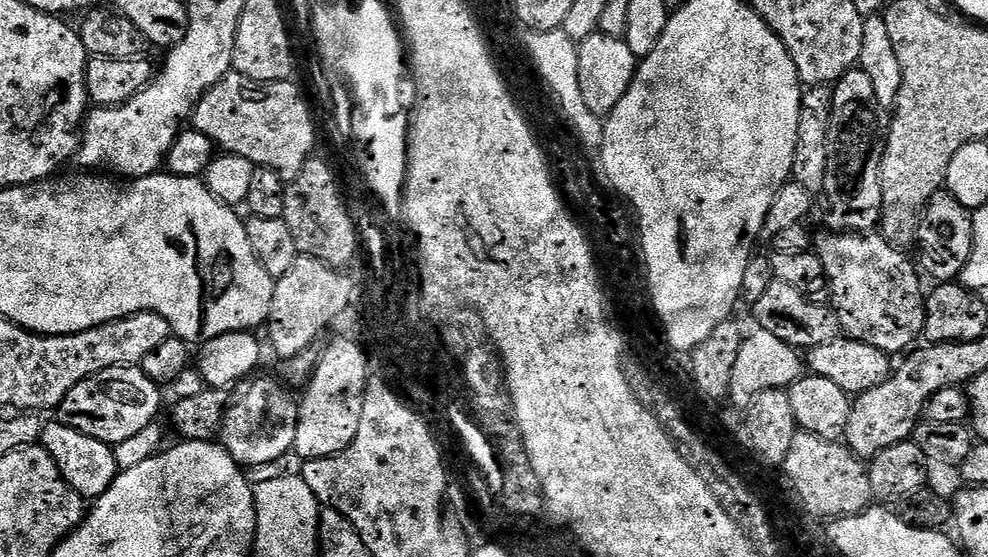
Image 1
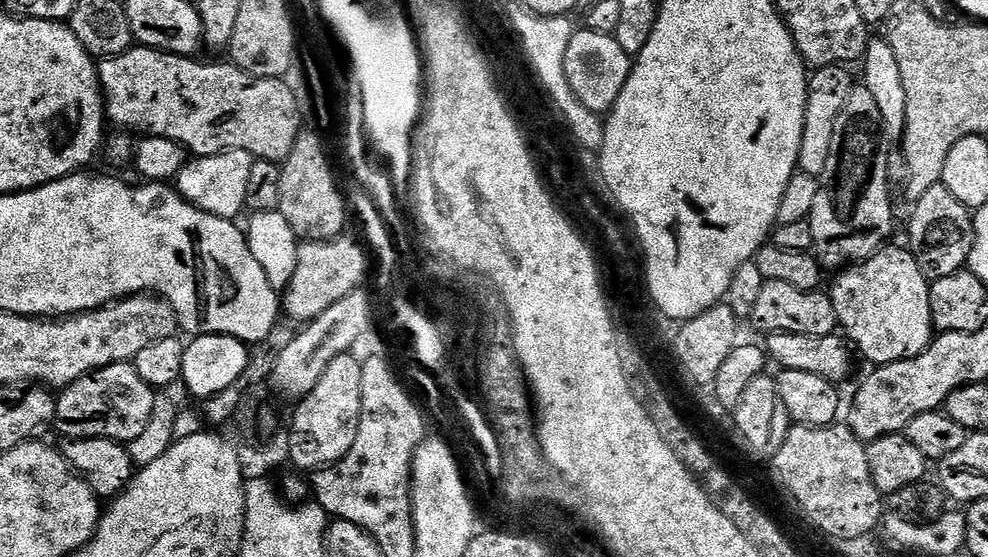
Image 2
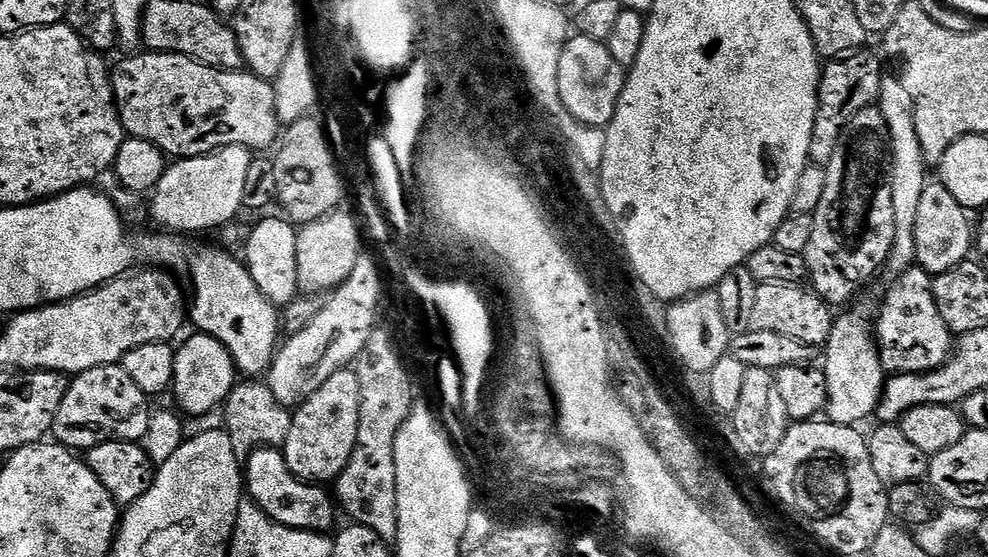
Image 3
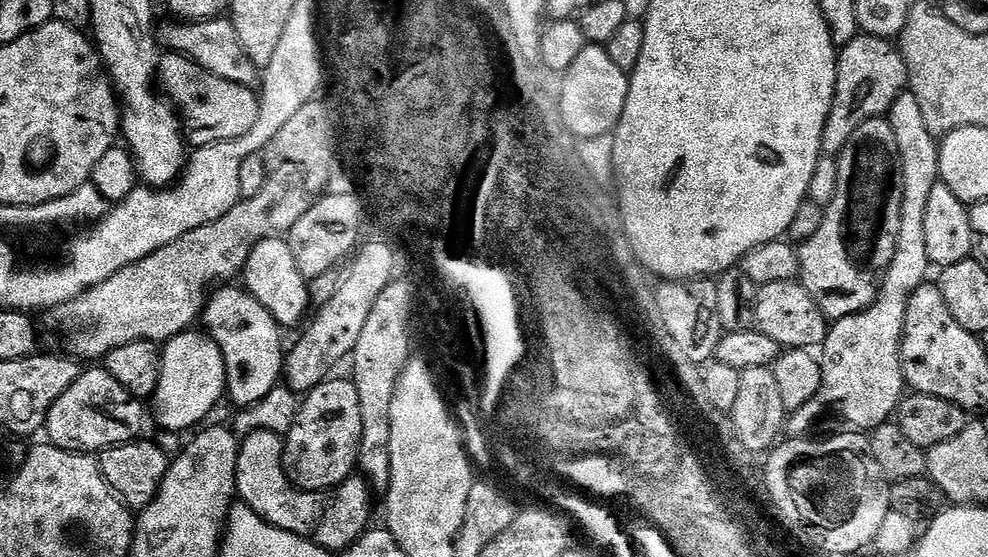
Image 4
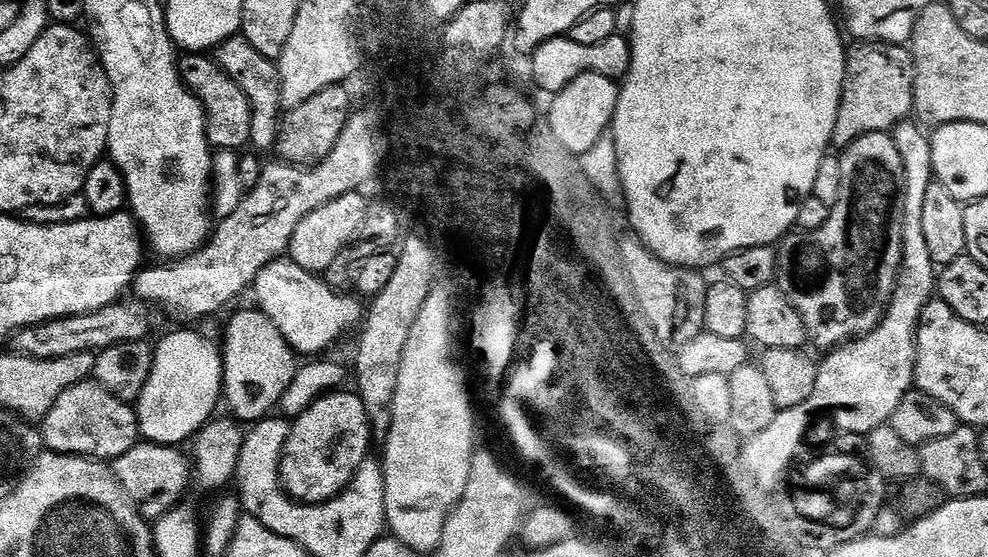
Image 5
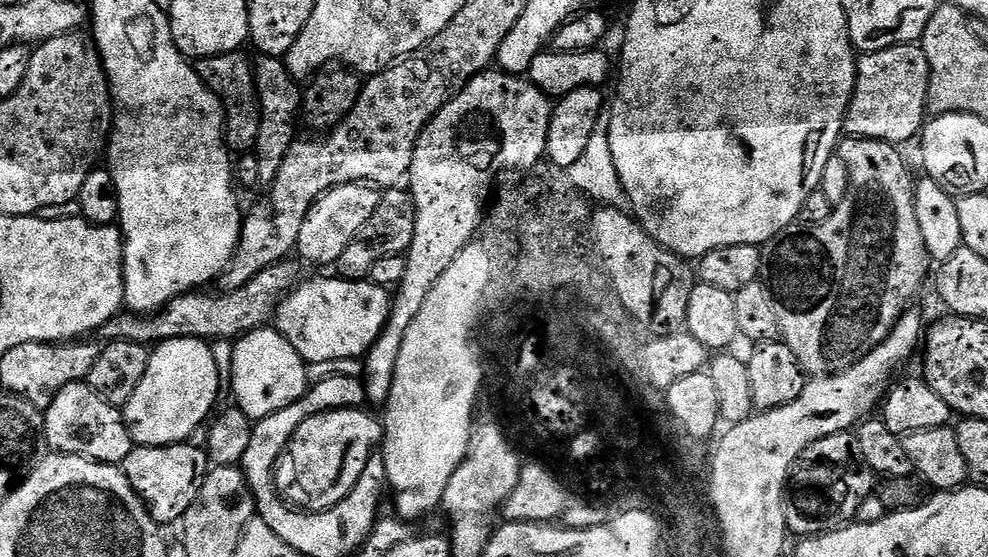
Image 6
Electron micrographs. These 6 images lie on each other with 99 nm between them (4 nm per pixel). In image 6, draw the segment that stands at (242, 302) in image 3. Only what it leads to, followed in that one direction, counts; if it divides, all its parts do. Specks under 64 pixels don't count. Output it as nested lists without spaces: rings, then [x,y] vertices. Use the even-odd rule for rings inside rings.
[[[265,326],[256,328],[253,332],[247,332],[239,337],[232,346],[230,383],[232,383],[232,392],[236,395],[235,407],[241,408],[252,421],[257,422],[274,414],[275,411],[280,411],[298,402],[310,387],[308,367],[309,365],[305,364],[304,359],[298,354],[298,350],[294,350],[294,346],[290,346],[290,342],[286,342],[284,335],[276,331],[275,327]]]

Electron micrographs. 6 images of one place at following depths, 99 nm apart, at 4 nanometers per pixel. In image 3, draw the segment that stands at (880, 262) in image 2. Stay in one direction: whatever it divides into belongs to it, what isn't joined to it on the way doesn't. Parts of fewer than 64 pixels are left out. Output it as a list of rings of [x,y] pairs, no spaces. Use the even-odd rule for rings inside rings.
[[[919,266],[899,273],[884,296],[880,317],[875,317],[874,331],[880,349],[880,361],[885,373],[929,372],[948,363],[954,351],[954,334],[938,314],[934,302],[933,277]]]

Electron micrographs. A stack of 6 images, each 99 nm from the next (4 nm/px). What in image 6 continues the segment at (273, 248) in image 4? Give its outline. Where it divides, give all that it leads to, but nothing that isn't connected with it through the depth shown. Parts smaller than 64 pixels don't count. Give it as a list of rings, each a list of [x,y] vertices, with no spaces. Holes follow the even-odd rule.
[[[336,274],[316,276],[313,280],[304,278],[276,307],[274,327],[284,335],[286,342],[290,342],[290,346],[294,346],[294,350],[298,350],[307,365],[334,359],[361,359],[368,355],[373,342],[382,334],[392,312],[392,301],[393,297],[385,285],[373,284],[368,278],[345,280]]]

